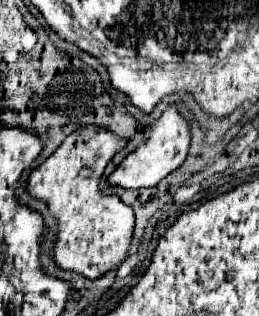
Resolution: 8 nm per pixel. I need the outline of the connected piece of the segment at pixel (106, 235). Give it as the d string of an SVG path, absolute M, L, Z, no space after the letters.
M85 126L69 134L63 144L29 176L33 196L49 204L51 214L59 220L59 236L55 244L55 262L63 270L73 270L87 280L99 280L115 270L129 254L133 242L135 214L117 196L101 194L99 180L111 158L127 146L127 138L119 138L101 126Z

